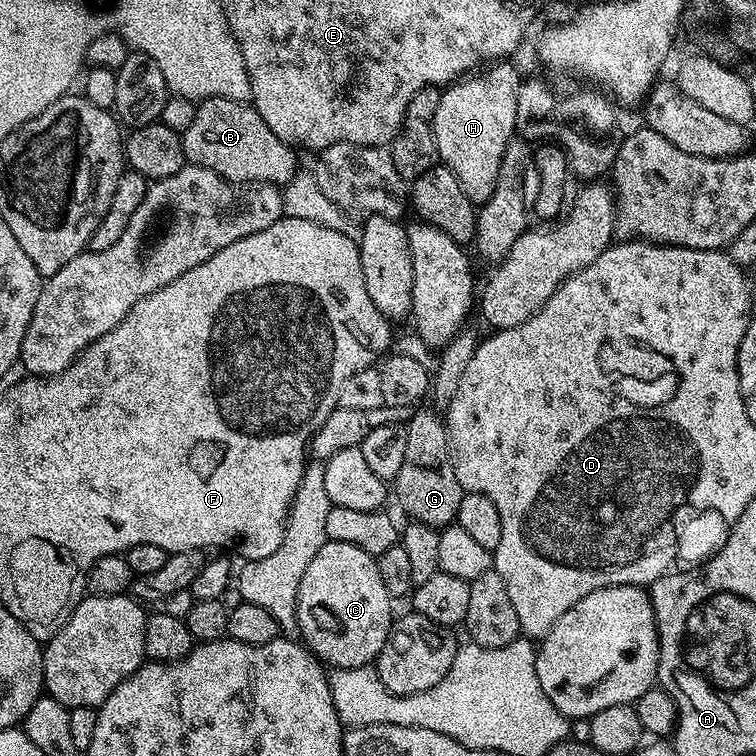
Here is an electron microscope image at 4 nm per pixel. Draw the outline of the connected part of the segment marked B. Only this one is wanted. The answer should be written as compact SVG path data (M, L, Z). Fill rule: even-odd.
M212 96L199 101L194 122L182 133L184 158L206 170L214 170L232 184L274 184L283 186L298 171L293 145L288 144L256 113L251 103Z

